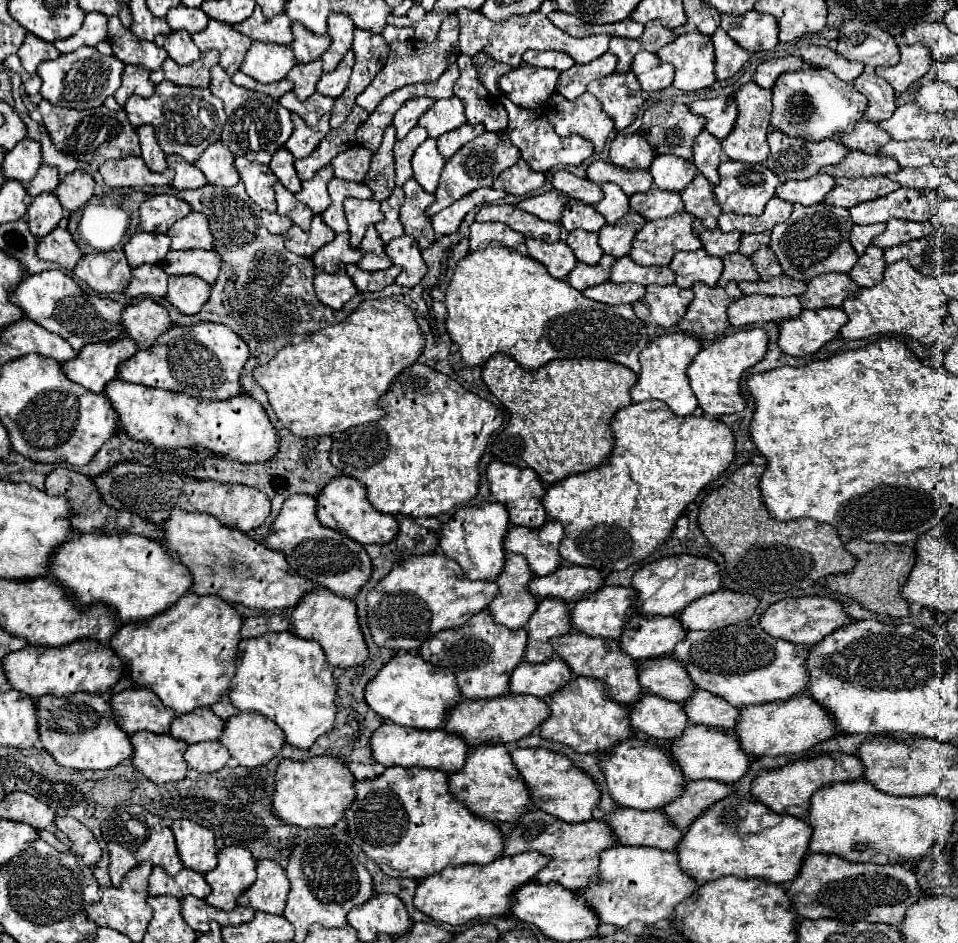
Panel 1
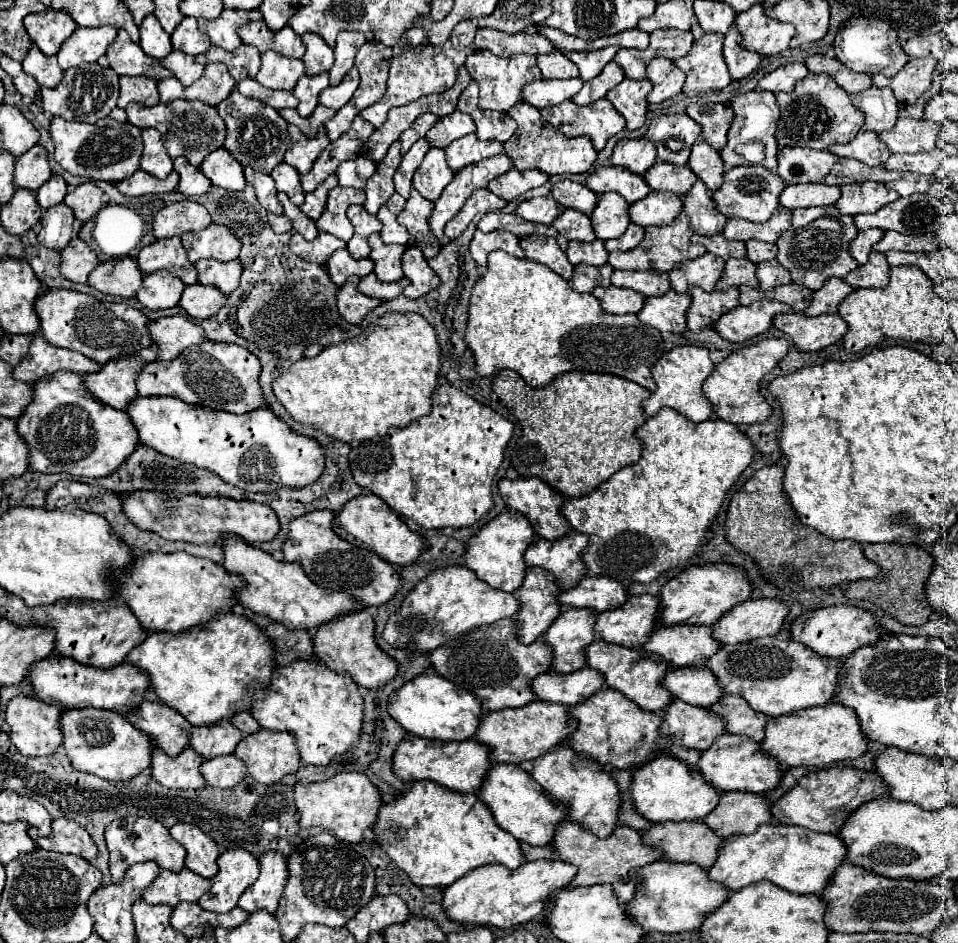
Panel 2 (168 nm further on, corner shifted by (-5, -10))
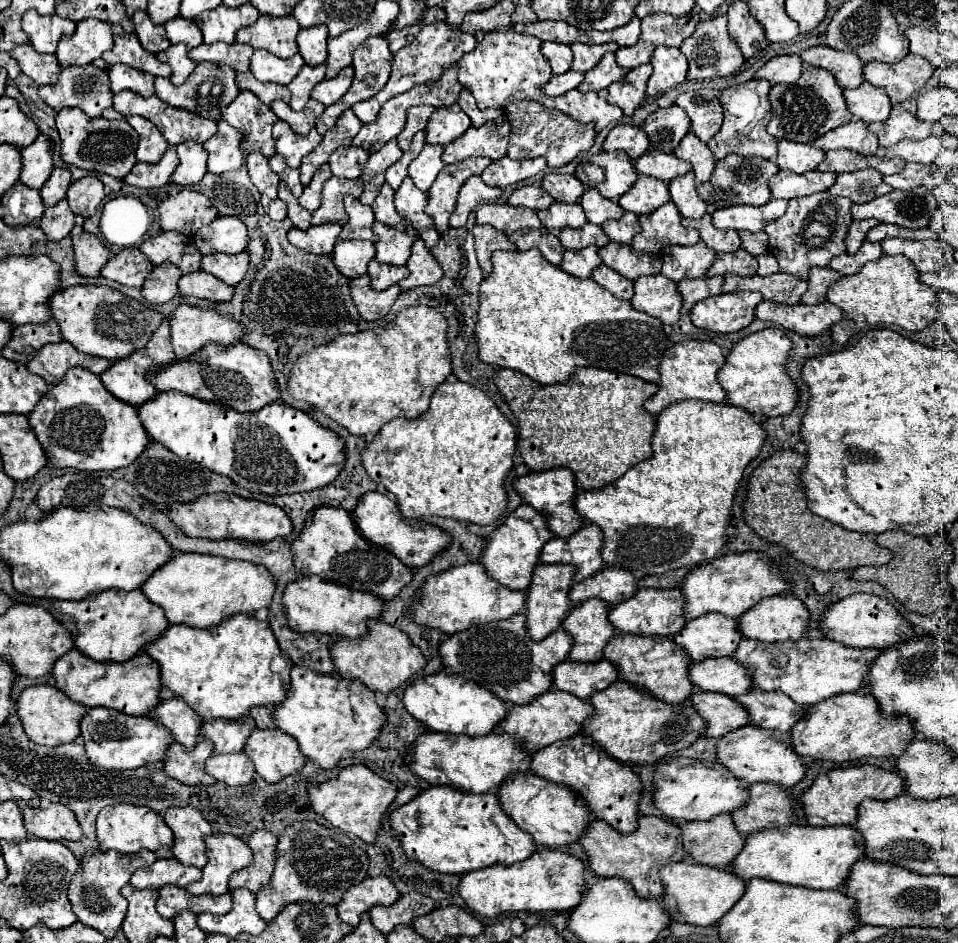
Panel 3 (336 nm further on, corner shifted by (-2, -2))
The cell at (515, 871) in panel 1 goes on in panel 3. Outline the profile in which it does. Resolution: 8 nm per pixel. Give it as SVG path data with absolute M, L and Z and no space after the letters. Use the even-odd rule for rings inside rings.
M540 849L526 861L514 863L508 867L492 865L488 869L478 869L478 871L464 875L458 885L458 891L474 913L496 919L502 913L510 913L510 911L572 911L572 907L576 907L576 903L580 903L586 887L588 885L584 879L584 863L578 857L564 853L560 849Z

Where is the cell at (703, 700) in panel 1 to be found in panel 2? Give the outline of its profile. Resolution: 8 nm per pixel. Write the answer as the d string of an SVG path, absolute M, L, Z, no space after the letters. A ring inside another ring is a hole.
M723 695L719 703L711 705L711 711L725 721L725 731L735 735L747 735L755 741L763 739L767 715L753 711L745 699L735 695Z

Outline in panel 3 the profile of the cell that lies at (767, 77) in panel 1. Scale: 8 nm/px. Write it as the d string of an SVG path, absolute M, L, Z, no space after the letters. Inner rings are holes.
M780 55L772 57L766 65L756 71L756 77L776 83L794 83L802 73L802 59L798 55Z

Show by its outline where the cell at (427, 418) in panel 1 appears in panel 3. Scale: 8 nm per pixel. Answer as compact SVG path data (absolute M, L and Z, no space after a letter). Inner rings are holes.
M446 381L442 383L436 393L432 395L432 401L430 401L430 409L418 417L418 419L392 419L390 423L386 423L382 427L382 431L374 437L372 443L366 445L364 449L364 469L368 471L368 475L376 481L376 483L382 483L386 487L386 491L394 493L396 501L398 501L398 507L400 507L400 513L408 519L420 519L420 517L430 517L430 515L438 515L438 517L450 517L450 519L458 519L458 521L468 521L468 523L476 523L476 525L490 525L494 523L502 511L506 509L508 505L508 493L506 493L506 477L510 475L512 467L514 467L514 453L516 453L516 427L500 413L500 409L494 405L494 401L490 397L486 397L480 389L468 385L468 383L462 383L462 381Z

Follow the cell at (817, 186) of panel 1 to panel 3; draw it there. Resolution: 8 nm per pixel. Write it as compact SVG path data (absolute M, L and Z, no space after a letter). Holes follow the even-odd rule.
M778 171L770 179L770 191L776 199L794 199L794 197L806 197L818 191L828 191L836 181L834 173L820 173L820 171L808 171L808 173L790 173L790 171Z

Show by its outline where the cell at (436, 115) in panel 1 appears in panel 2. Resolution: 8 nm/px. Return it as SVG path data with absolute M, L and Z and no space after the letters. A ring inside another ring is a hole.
M453 111L451 115L439 117L437 123L427 131L425 139L429 141L431 147L445 149L449 143L453 143L473 131L475 131L475 123L473 123L471 115L461 113L461 111Z

